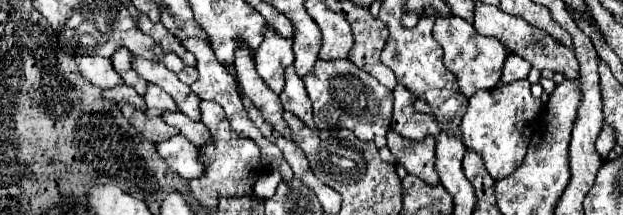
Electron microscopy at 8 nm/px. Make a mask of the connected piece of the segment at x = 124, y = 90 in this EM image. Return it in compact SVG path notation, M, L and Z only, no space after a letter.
M117 85L113 89L105 89L103 97L107 97L109 101L115 101L115 103L129 103L129 105L133 105L139 111L145 109L143 97L135 89L131 89L129 85Z

